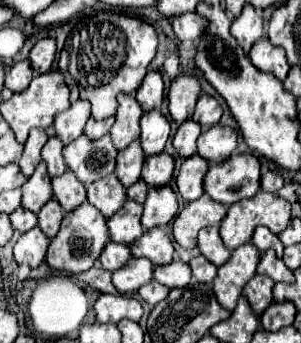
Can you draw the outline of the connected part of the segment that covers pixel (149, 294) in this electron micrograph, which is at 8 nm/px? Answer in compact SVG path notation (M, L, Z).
M150 281L148 285L142 285L140 289L138 289L138 293L140 293L140 297L146 301L146 303L150 303L150 305L156 305L156 303L160 303L162 299L166 299L166 295L168 295L168 287L166 285L160 285L158 281Z

